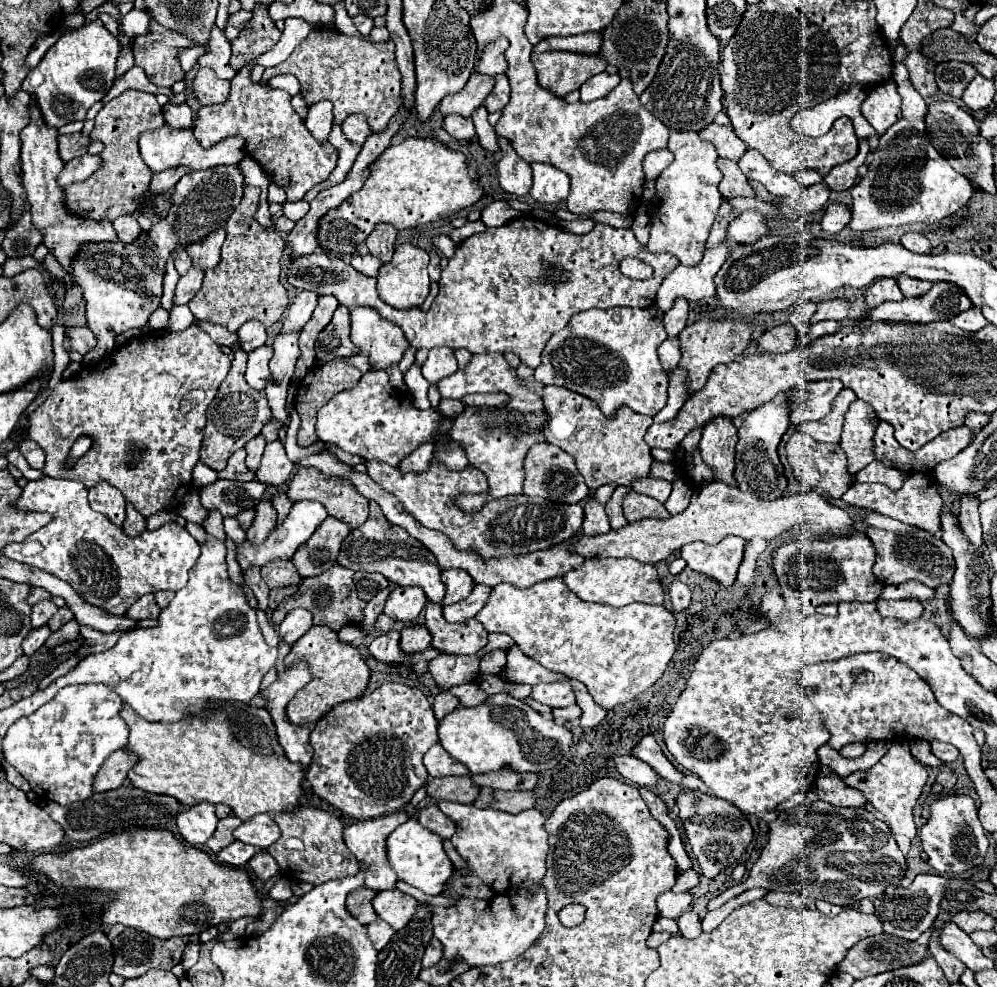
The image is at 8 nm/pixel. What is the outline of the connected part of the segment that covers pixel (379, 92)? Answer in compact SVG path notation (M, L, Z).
M317 28L313 30L303 44L279 66L267 68L263 82L269 82L275 74L293 74L301 84L301 94L307 104L319 100L333 102L335 124L341 124L347 116L363 112L373 132L383 132L393 118L393 114L403 104L401 98L401 72L395 62L395 44L387 42L369 42L359 36L347 36L339 30Z

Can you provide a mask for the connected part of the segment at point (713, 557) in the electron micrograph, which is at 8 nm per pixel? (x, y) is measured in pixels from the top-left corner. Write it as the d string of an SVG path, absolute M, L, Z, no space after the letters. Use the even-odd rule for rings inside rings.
M727 536L715 546L691 542L681 548L681 558L693 570L715 578L721 586L731 586L743 558L743 546L745 540L739 536Z

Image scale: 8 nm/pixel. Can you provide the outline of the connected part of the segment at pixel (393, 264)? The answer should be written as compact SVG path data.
M401 244L397 246L391 262L383 264L377 276L377 290L379 296L393 308L397 310L407 310L407 308L415 308L421 306L425 302L425 298L429 296L429 288L431 288L431 280L427 276L427 264L429 264L429 254L413 244Z

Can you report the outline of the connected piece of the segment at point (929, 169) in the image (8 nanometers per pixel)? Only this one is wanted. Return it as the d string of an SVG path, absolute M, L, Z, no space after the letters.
M904 63L893 66L893 80L903 98L903 116L879 138L879 146L873 150L873 160L867 166L867 174L857 186L851 188L853 218L849 228L855 232L869 232L913 222L941 222L943 218L961 210L973 194L969 180L955 172L925 136L927 102L919 92L915 92Z

